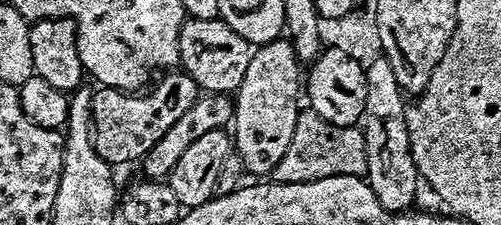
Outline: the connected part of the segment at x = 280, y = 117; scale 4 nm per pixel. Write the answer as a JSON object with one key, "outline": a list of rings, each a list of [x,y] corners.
{"outline":[[[275,37],[251,54],[248,73],[244,73],[244,81],[236,89],[232,120],[232,141],[250,175],[262,177],[265,171],[266,174],[273,172],[280,157],[284,157],[284,149],[288,149],[288,141],[292,141],[292,133],[296,133],[298,95],[300,99],[303,87],[304,71],[298,49],[289,38]]]}

